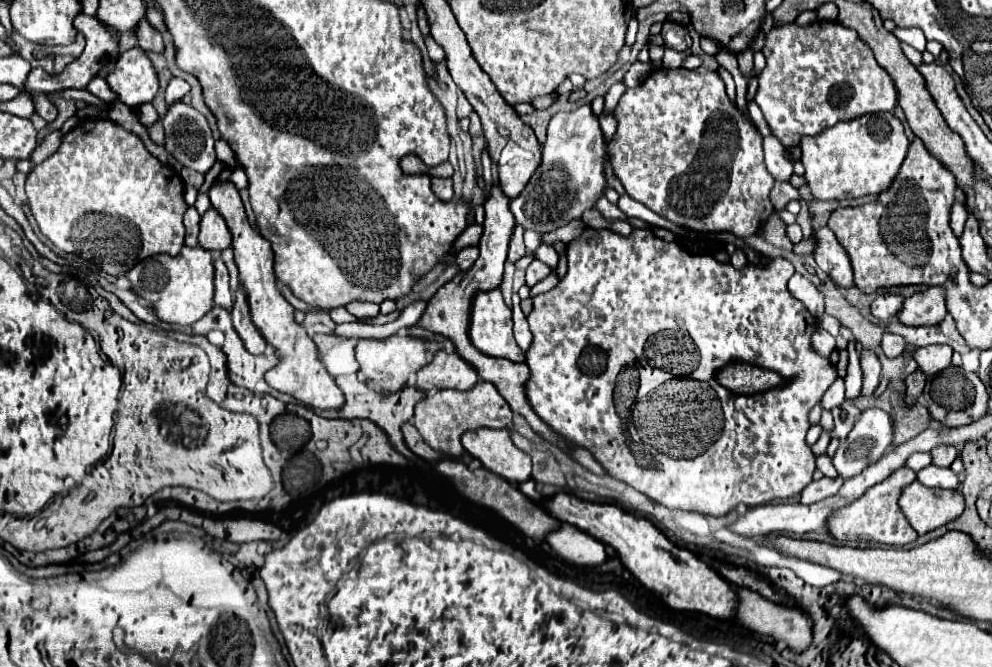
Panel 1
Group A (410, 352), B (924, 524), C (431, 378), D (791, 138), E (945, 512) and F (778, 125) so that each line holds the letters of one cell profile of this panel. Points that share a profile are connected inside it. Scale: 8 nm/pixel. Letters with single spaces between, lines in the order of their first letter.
A
B E
C
D F

